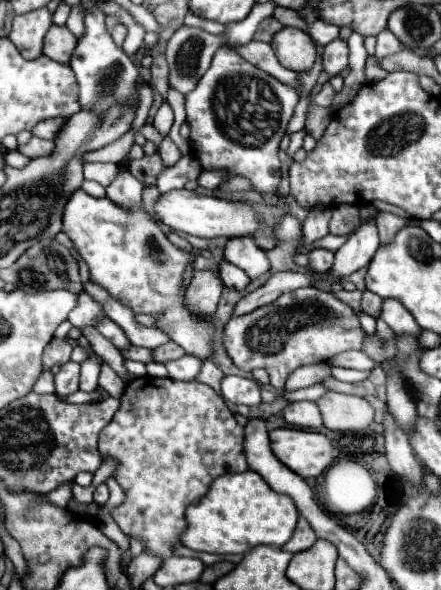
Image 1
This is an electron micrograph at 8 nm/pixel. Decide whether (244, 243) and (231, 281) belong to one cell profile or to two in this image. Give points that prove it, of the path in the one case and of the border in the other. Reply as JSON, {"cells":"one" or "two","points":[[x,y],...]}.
{"cells":"two","points":[[221,258],[244,270],[251,279]]}

